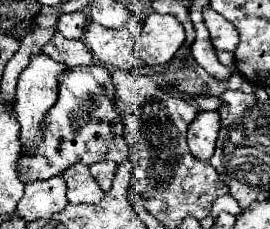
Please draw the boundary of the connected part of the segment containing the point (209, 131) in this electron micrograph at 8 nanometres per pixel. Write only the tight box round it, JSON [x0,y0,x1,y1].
[187,112,219,160]

